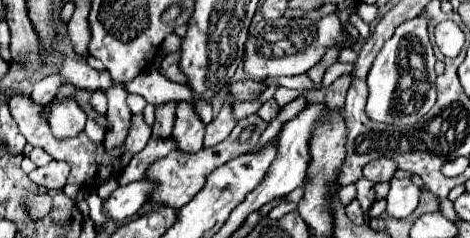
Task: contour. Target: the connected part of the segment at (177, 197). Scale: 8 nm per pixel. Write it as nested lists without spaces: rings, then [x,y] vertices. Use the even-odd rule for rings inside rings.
[[[251,114],[251,116],[243,118],[243,120],[239,120],[237,126],[233,128],[233,132],[229,134],[229,138],[223,140],[221,144],[217,144],[217,146],[201,148],[199,152],[193,152],[193,154],[191,154],[191,152],[183,152],[183,150],[175,150],[173,154],[161,158],[161,162],[155,162],[155,164],[149,166],[149,170],[147,170],[147,178],[157,180],[157,184],[159,184],[159,186],[155,188],[155,192],[151,194],[151,200],[153,200],[153,202],[161,202],[161,204],[165,204],[165,206],[173,206],[173,208],[185,206],[185,204],[193,198],[193,194],[197,194],[197,192],[205,186],[207,176],[209,176],[213,170],[217,170],[219,166],[223,166],[223,164],[229,162],[231,158],[237,158],[237,156],[241,156],[241,154],[247,154],[247,152],[255,150],[259,138],[261,138],[261,134],[263,134],[263,130],[265,130],[267,126],[269,126],[269,122],[265,122],[259,114]],[[247,124],[255,124],[257,130],[255,130],[253,138],[251,138],[247,144],[239,144],[239,134],[241,134],[241,130],[243,130]]]

